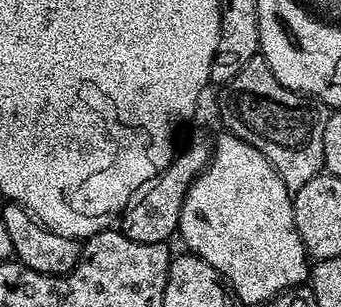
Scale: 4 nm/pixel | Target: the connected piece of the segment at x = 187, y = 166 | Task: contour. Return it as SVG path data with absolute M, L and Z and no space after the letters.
M198 139L186 148L179 150L174 160L162 170L162 174L149 184L131 202L130 206L120 216L120 230L132 241L141 243L166 243L175 238L180 221L180 209L184 205L184 197L190 188L190 182L198 176L198 172L206 166L212 147L209 142Z

